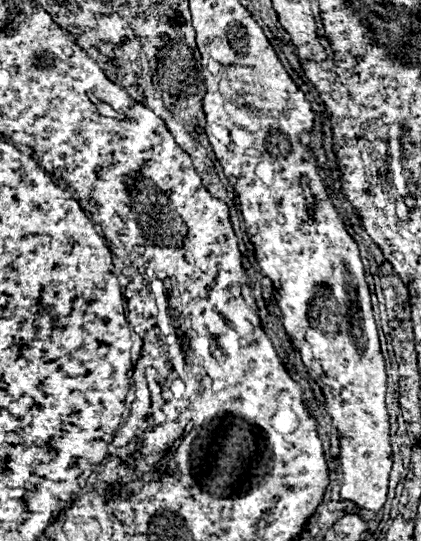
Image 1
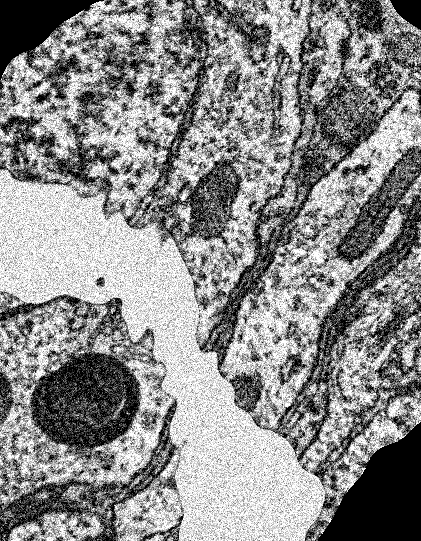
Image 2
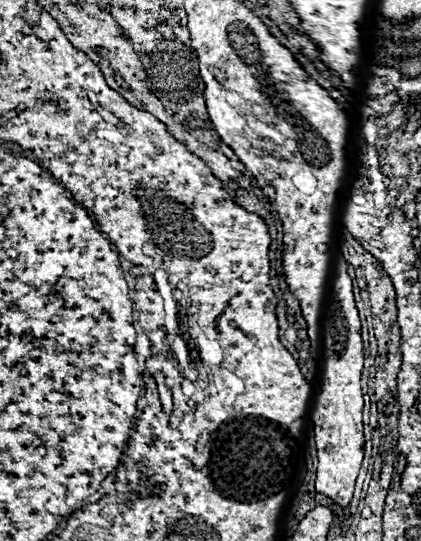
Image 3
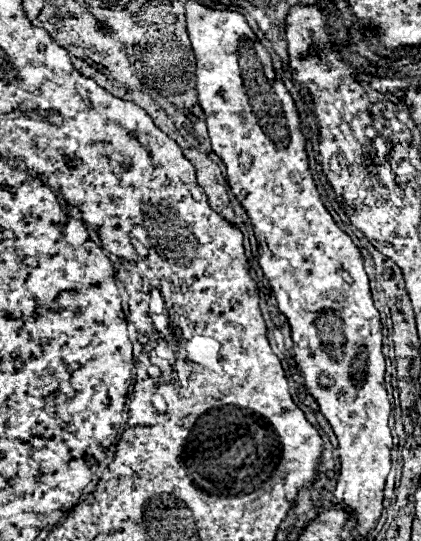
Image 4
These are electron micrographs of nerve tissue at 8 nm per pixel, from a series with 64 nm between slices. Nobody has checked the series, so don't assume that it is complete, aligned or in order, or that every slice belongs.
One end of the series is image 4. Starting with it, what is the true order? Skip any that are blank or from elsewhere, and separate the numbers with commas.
4, 2, 3, 1

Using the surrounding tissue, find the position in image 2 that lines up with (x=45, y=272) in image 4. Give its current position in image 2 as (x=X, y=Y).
(x=108, y=139)

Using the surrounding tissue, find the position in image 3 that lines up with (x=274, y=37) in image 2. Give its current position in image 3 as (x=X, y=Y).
(x=58, y=85)

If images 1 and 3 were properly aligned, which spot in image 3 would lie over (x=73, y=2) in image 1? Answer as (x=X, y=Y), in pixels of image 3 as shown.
(x=78, y=5)

